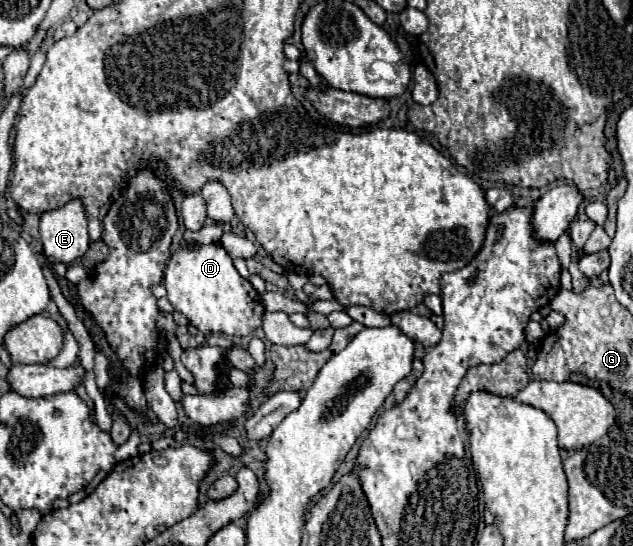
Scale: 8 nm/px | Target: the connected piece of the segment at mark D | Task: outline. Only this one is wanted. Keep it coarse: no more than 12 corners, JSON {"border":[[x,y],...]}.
{"border":[[222,244],[178,248],[166,298],[200,332],[248,336],[264,304]]}

